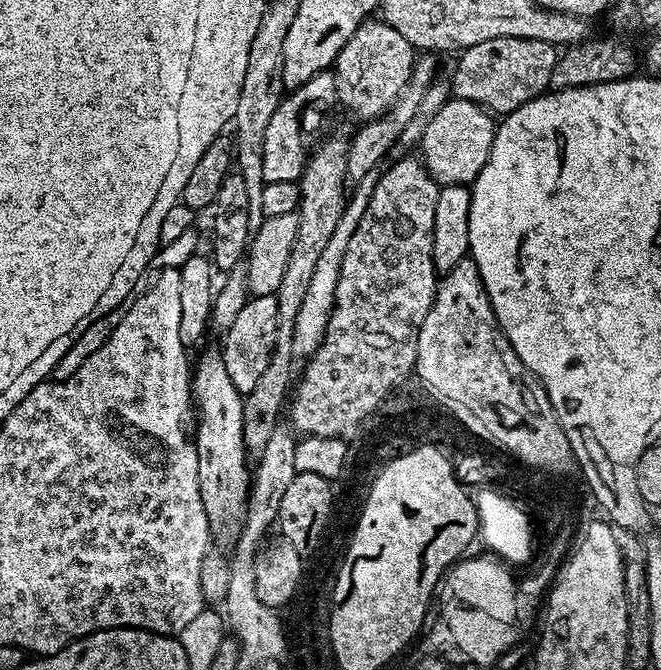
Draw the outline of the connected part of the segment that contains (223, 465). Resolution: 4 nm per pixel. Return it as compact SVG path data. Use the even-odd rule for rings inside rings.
M219 355L208 356L200 365L195 365L194 375L192 378L192 395L194 397L194 408L200 411L200 425L197 426L196 432L194 428L194 443L196 445L196 453L198 454L198 478L200 479L200 493L202 494L202 506L206 510L206 518L208 519L208 527L211 535L216 536L220 540L229 540L235 542L240 536L240 529L244 524L244 519L248 510L248 496L249 487L253 480L253 473L250 471L250 464L248 468L248 460L250 461L250 453L244 446L244 439L242 438L242 406L244 405L244 396L234 386L234 382L230 382L230 374L226 374L226 366L223 359Z

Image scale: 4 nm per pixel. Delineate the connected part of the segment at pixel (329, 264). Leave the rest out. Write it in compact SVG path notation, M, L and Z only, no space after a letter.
M377 165L370 170L365 177L355 181L355 190L349 195L348 201L344 205L343 214L338 220L337 229L330 234L330 239L326 242L325 249L322 250L321 257L318 258L317 267L310 278L309 289L306 290L305 297L302 298L302 305L298 309L298 315L294 322L294 335L291 339L291 354L298 362L307 361L317 352L318 346L324 340L326 326L329 324L329 316L335 308L336 292L338 284L338 274L341 273L342 258L345 257L346 247L350 242L350 235L358 228L362 215L369 205L370 196L373 194L374 186L381 178L383 167Z

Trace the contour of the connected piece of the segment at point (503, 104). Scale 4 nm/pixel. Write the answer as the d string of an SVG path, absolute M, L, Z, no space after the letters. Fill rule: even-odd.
M490 38L490 42L478 42L478 46L459 53L460 61L450 79L451 95L457 100L480 104L493 114L513 112L527 100L549 91L557 55L557 45L530 38Z

